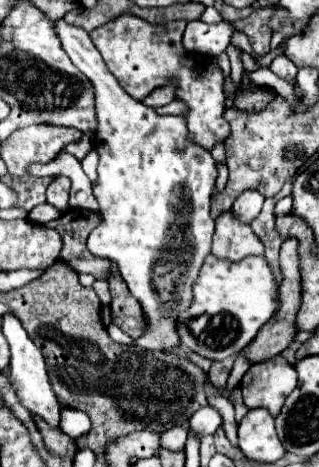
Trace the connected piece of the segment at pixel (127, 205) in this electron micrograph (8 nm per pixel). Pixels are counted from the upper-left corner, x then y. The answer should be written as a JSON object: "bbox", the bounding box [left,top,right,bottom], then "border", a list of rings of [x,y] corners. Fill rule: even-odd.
{"bbox":[55,20,217,353],"border":[[[57,20],[55,28],[63,50],[95,86],[99,118],[95,148],[101,160],[93,194],[99,202],[103,220],[89,234],[87,248],[91,254],[109,258],[117,264],[129,292],[143,306],[149,326],[147,332],[135,340],[135,346],[169,353],[180,345],[175,318],[182,305],[191,304],[193,282],[205,256],[211,252],[215,222],[209,216],[209,202],[217,180],[215,160],[211,152],[191,144],[185,116],[161,116],[153,108],[131,98],[107,70],[91,36],[83,28],[69,26],[63,20]],[[177,236],[187,240],[189,262],[182,262],[185,272],[176,287],[172,305],[167,308],[157,300],[157,292],[153,292],[153,264],[157,264],[165,252],[173,252],[173,240],[177,240]]]}

